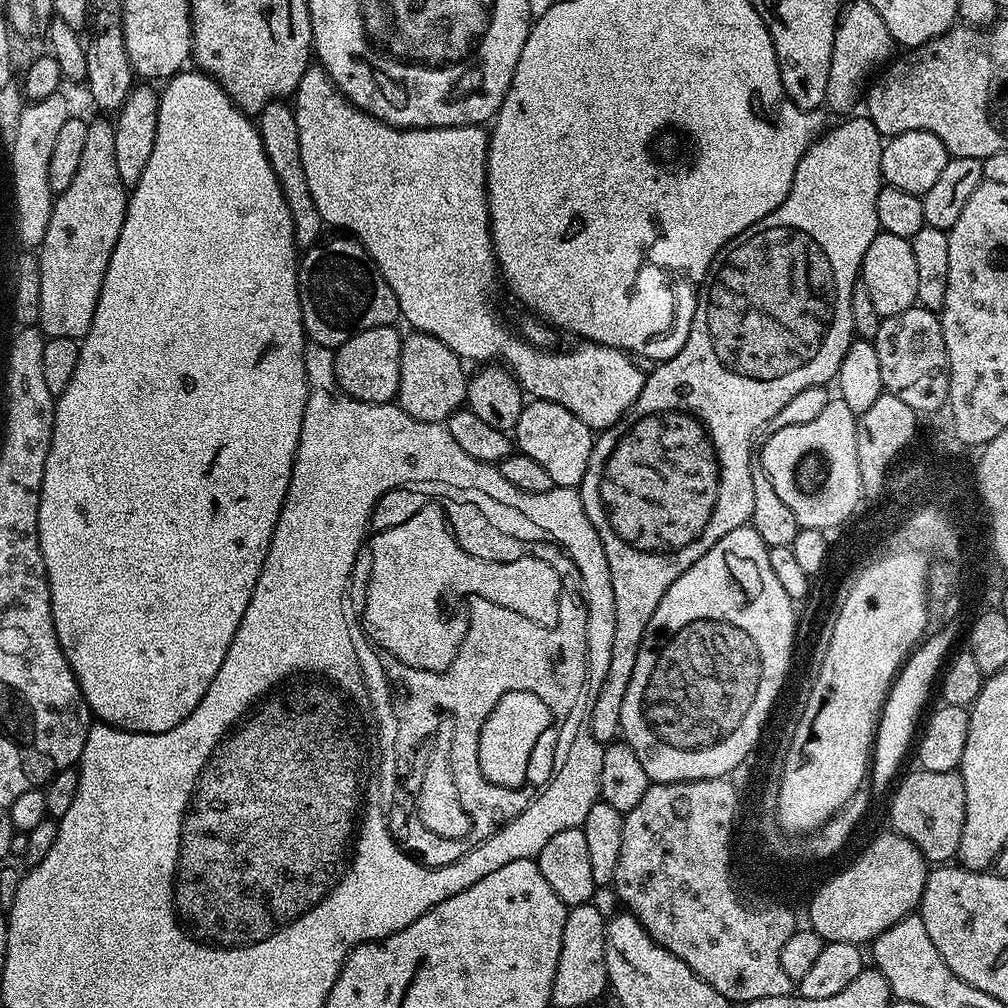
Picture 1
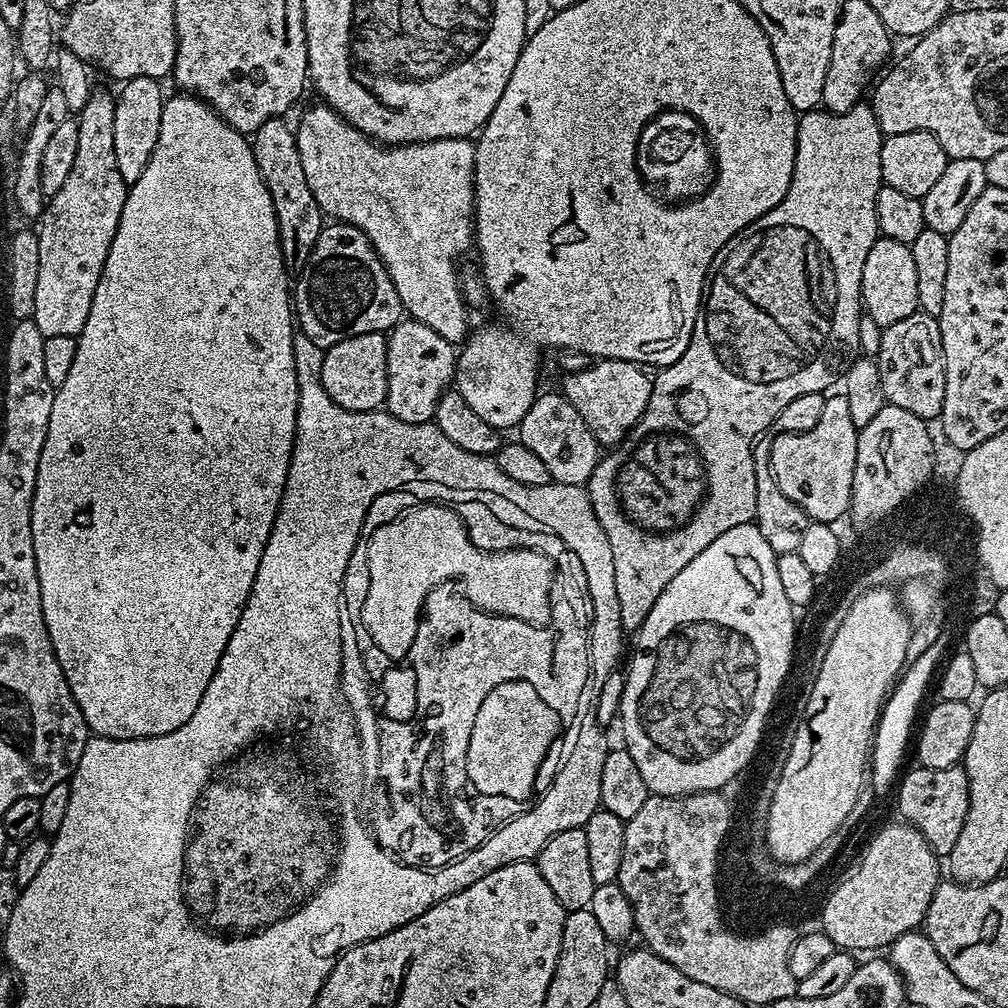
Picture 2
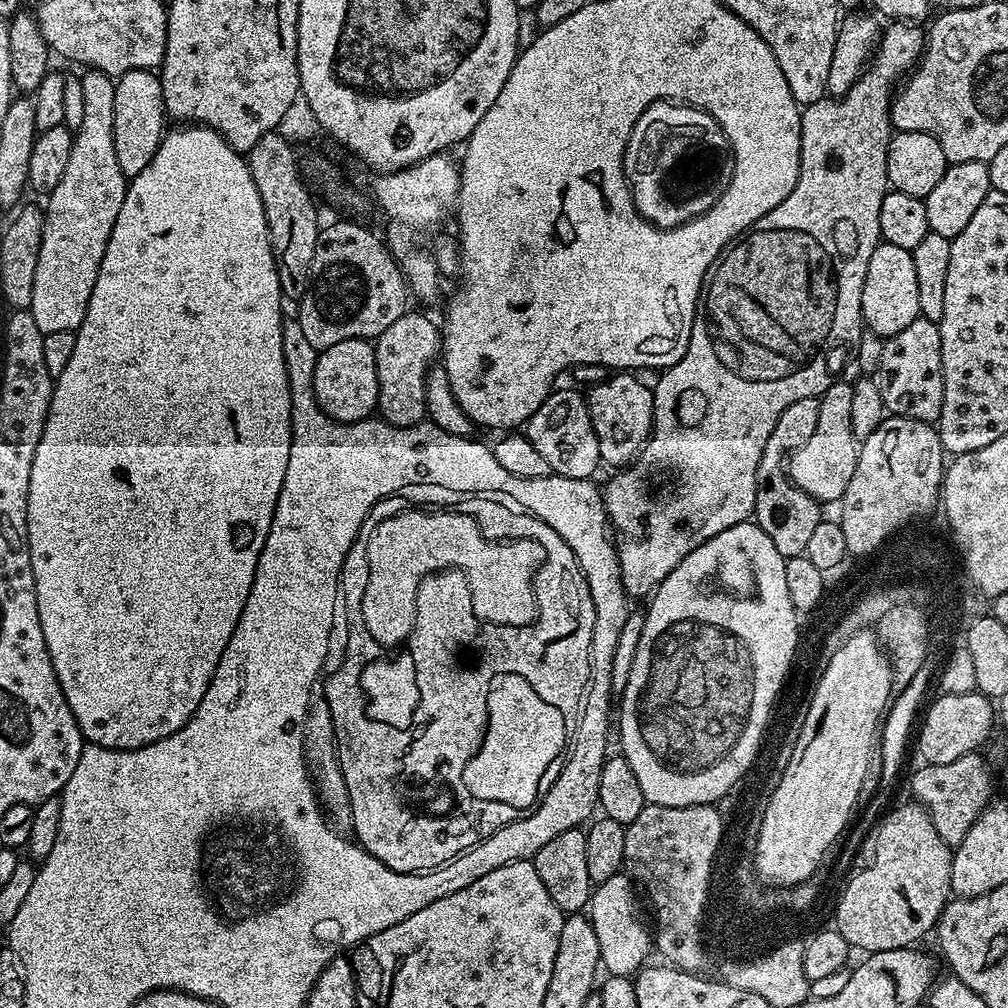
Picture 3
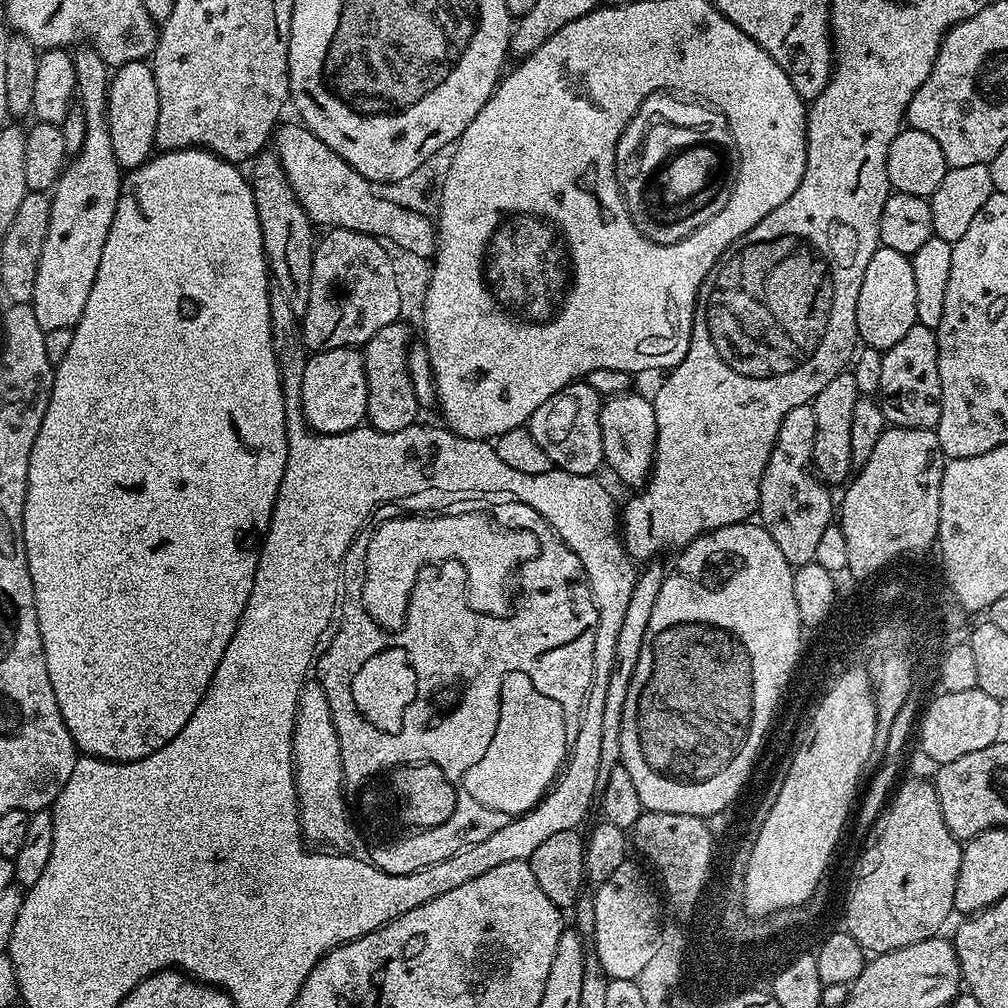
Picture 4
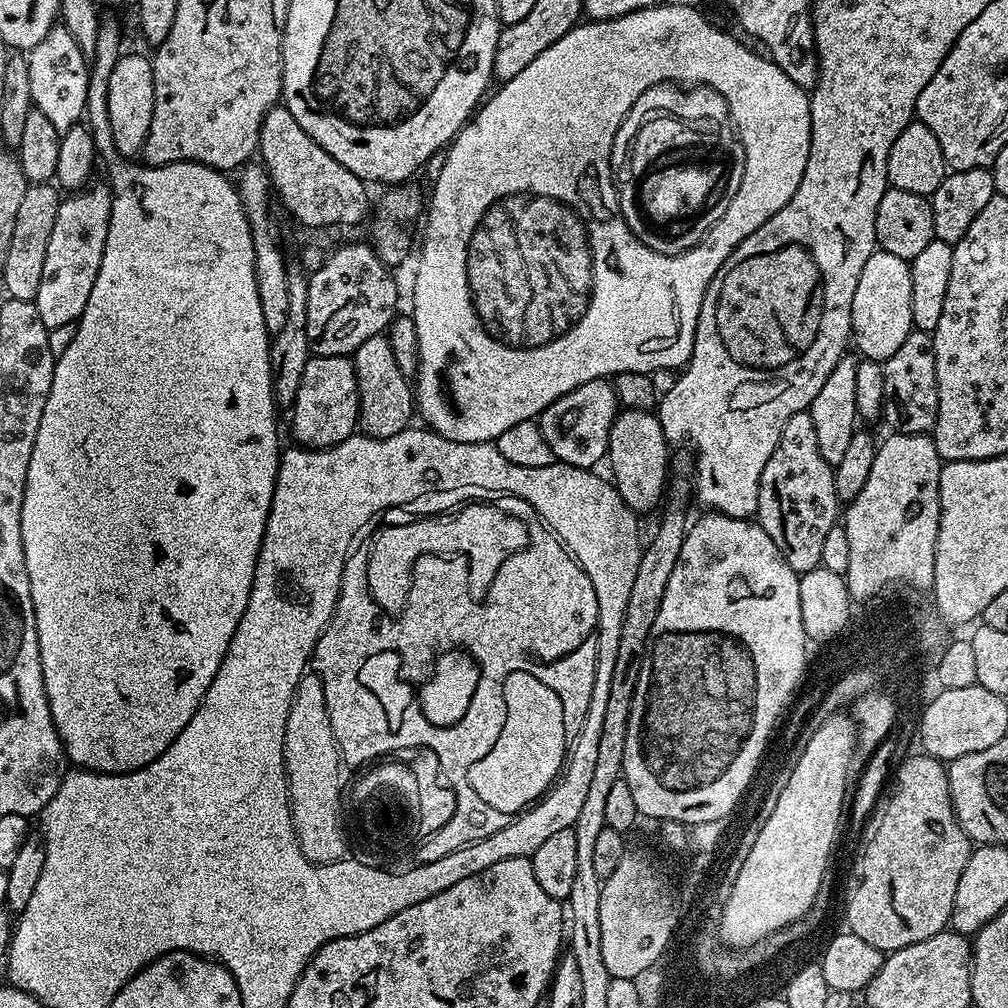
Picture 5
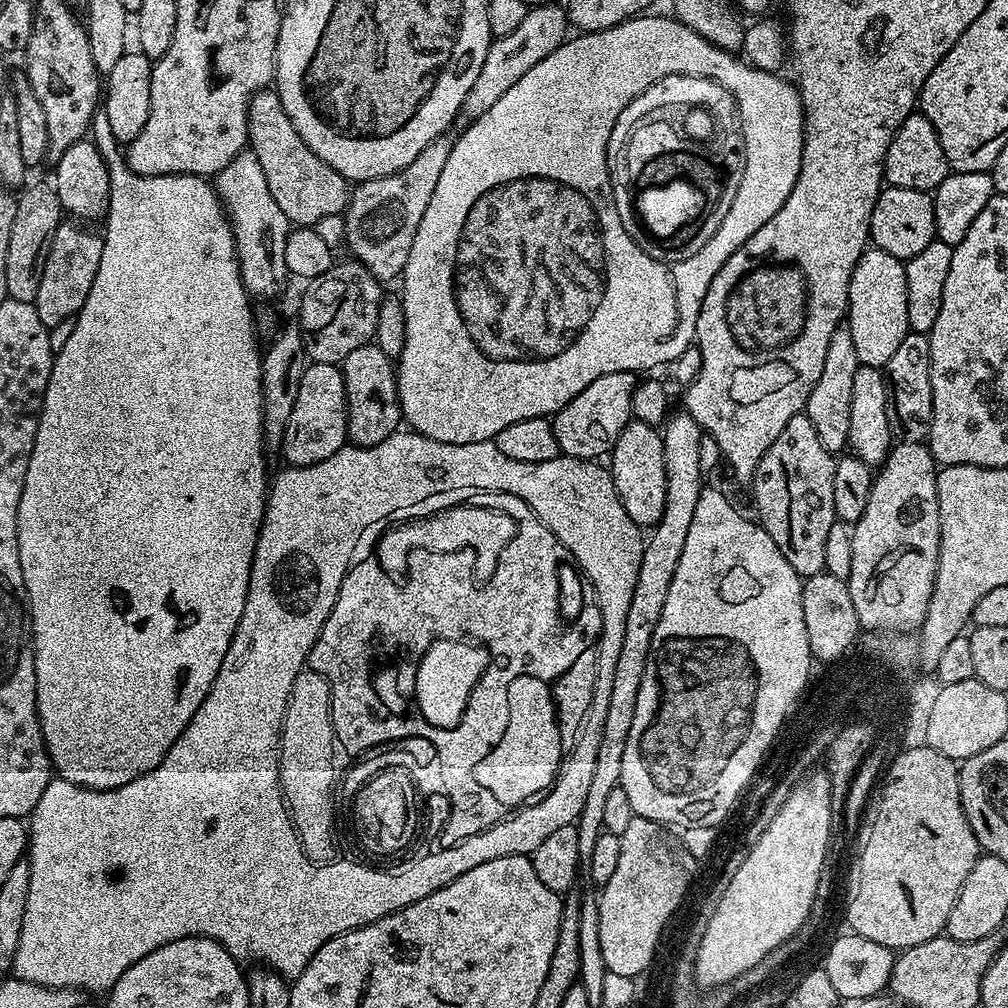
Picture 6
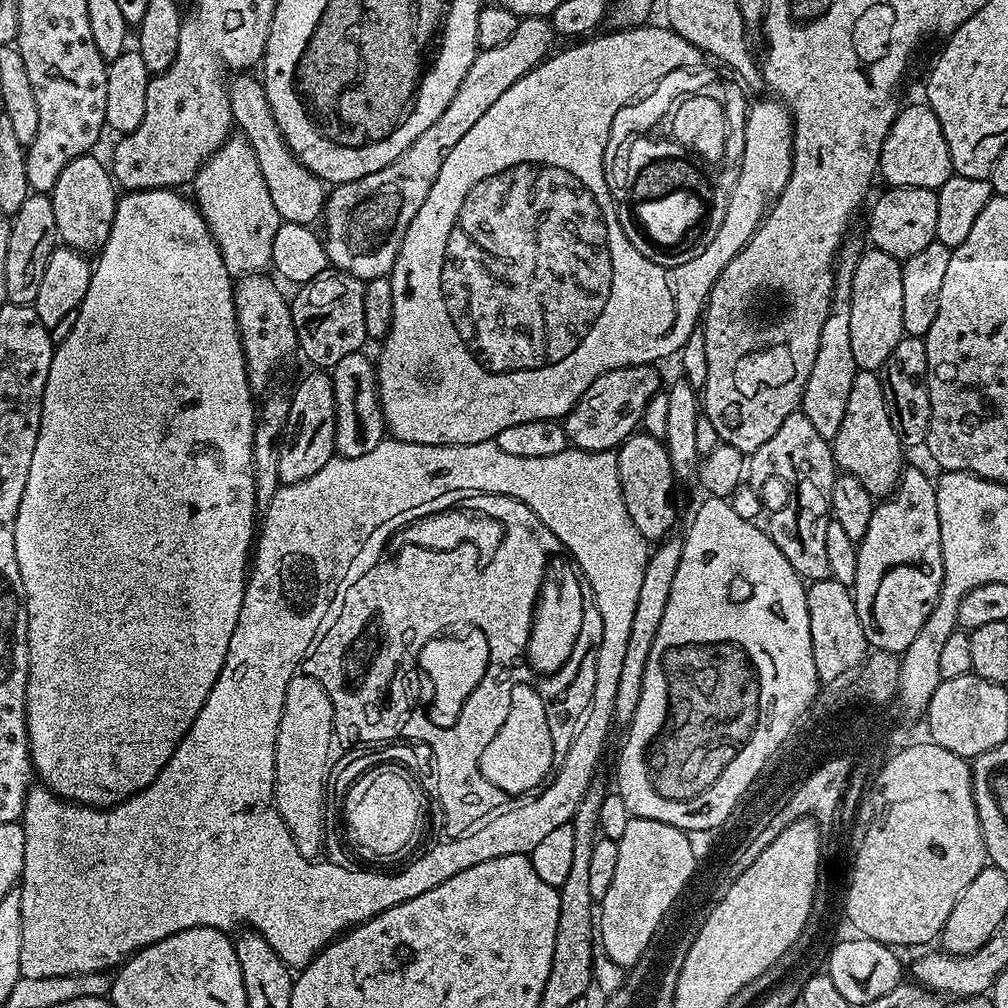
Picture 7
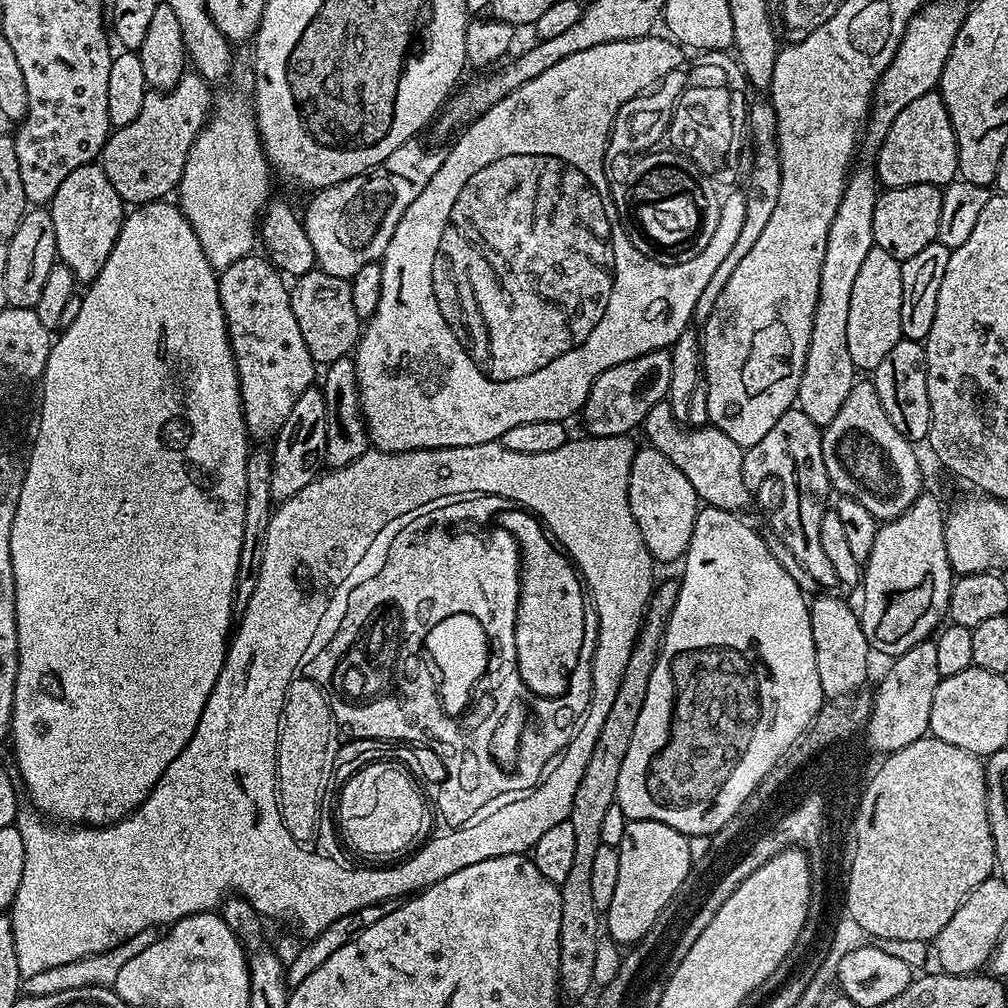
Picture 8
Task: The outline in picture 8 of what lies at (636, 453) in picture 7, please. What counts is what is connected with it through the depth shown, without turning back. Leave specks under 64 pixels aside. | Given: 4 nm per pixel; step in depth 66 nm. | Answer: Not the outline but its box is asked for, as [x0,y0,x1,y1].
[628,446,698,561]

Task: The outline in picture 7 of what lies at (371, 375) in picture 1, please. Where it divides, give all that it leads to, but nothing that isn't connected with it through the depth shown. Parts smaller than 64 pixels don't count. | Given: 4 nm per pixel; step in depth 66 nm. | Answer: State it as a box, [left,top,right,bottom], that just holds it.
[278,370,337,484]

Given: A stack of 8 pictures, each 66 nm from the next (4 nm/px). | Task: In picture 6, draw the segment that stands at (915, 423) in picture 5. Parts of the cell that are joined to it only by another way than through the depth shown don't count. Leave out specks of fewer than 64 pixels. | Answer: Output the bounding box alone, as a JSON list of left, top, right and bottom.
[882,330,932,444]

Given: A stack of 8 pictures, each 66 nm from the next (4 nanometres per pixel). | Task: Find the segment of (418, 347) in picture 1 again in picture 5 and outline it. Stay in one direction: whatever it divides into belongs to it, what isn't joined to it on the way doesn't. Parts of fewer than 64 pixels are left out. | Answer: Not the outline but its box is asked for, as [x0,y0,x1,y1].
[350,335,414,440]

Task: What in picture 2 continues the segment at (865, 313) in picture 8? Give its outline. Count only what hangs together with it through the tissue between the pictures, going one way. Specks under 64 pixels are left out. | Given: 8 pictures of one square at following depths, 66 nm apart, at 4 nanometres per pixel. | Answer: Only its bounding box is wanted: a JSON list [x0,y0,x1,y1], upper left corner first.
[860,238,918,329]

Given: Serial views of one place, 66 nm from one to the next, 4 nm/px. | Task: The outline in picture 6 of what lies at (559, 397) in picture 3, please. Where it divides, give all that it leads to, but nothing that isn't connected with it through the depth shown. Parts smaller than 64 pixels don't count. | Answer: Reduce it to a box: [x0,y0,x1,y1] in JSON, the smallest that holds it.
[551,372,638,460]

